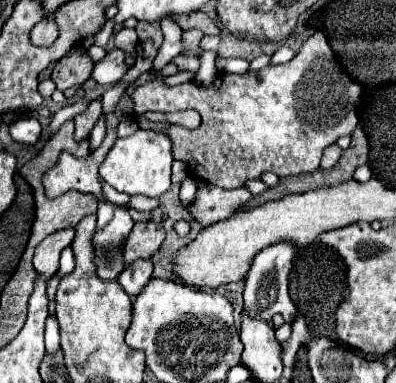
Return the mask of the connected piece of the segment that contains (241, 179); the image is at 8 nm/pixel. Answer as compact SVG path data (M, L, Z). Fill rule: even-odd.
M314 33L304 41L298 55L282 65L268 65L260 71L246 73L218 73L216 81L208 87L198 87L194 81L180 85L166 85L162 79L152 79L130 93L134 103L134 119L140 129L162 131L172 141L172 155L178 161L188 165L192 177L202 179L206 183L218 185L222 189L242 187L248 179L260 179L264 171L272 171L278 177L290 177L300 173L310 173L310 169L318 169L322 151L326 145L336 143L338 137L350 135L358 125L356 107L360 103L362 87L342 73L342 66L324 33ZM196 109L202 115L202 125L194 131L182 131L182 127L172 123L152 123L142 115L146 111L182 111Z

